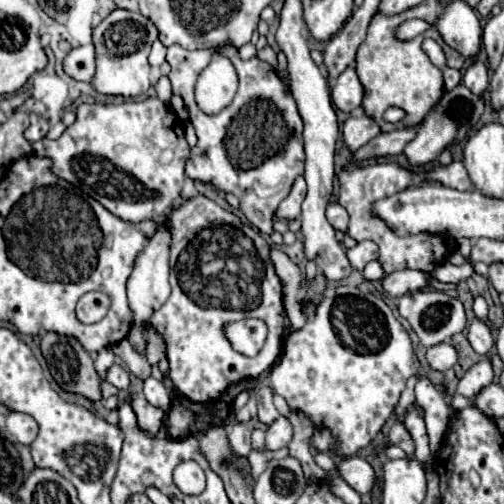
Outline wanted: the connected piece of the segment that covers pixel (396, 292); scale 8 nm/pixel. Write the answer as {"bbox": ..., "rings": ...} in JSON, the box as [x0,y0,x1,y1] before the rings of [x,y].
{"bbox":[381,269,427,297],"rings":[[[403,269],[403,271],[395,271],[391,275],[385,275],[381,285],[383,291],[389,297],[401,297],[405,293],[413,293],[417,289],[427,287],[427,275],[421,271],[413,271],[413,269]]]}

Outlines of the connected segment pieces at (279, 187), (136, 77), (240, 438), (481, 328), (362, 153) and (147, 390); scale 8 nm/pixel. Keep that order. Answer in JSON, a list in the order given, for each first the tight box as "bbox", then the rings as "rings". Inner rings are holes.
[{"bbox":[167,45,305,233],"rings":[[[171,45],[167,49],[167,61],[171,65],[171,85],[173,93],[181,95],[189,107],[191,123],[197,131],[197,145],[191,149],[191,157],[185,165],[185,175],[203,183],[211,183],[225,193],[233,193],[241,201],[243,215],[263,233],[271,233],[271,219],[277,211],[277,205],[287,197],[295,177],[303,175],[305,167],[305,153],[303,153],[303,121],[299,117],[295,99],[287,93],[285,83],[277,77],[275,69],[253,57],[243,61],[237,49],[227,47],[223,51],[237,69],[239,75],[239,93],[235,95],[233,103],[227,105],[217,115],[205,115],[195,103],[195,81],[197,75],[209,65],[213,51],[197,49],[187,51],[179,45]],[[269,101],[275,105],[277,113],[271,111],[267,115],[267,107],[259,103]],[[279,173],[279,177],[271,177]],[[259,187],[269,187],[269,197],[259,195]]]},{"bbox":[93,9,157,97],"rings":[[[115,9],[93,29],[93,43],[97,49],[97,71],[93,77],[93,87],[105,95],[137,97],[145,93],[151,87],[147,55],[155,39],[157,29],[147,17],[125,9]]]},{"bbox":[229,423,251,455],"rings":[[[235,423],[229,429],[229,443],[237,455],[249,455],[251,453],[251,429],[245,423]]]},{"bbox":[469,319,495,355],"rings":[[[473,319],[471,325],[469,325],[469,343],[471,347],[481,353],[481,355],[487,355],[487,351],[495,345],[495,339],[491,335],[491,329],[481,321],[481,319]]]},{"bbox":[355,125,419,159],"rings":[[[419,125],[395,129],[391,133],[381,133],[375,139],[371,139],[367,145],[363,145],[359,151],[355,151],[355,159],[399,155],[405,149],[405,145],[415,137],[417,129],[419,129]]]},{"bbox":[143,377,171,411],"rings":[[[149,377],[145,381],[145,387],[143,387],[143,393],[145,393],[145,399],[153,405],[153,407],[159,407],[163,411],[169,411],[169,405],[171,405],[171,397],[165,389],[165,385],[161,381],[157,381],[155,377]]]}]

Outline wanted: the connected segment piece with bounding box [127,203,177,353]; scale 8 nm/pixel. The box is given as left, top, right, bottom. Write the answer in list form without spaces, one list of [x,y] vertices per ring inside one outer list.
[[[173,203],[163,215],[159,215],[159,217],[155,219],[157,231],[147,239],[145,247],[139,251],[139,255],[137,255],[137,259],[135,259],[135,265],[133,265],[133,271],[131,271],[131,277],[129,277],[129,281],[127,281],[129,305],[131,305],[133,313],[135,313],[133,327],[131,327],[129,335],[127,335],[127,339],[131,341],[131,345],[133,345],[139,353],[145,351],[145,333],[143,333],[141,325],[143,325],[143,323],[149,323],[153,311],[159,309],[159,307],[167,301],[167,297],[169,297],[169,293],[171,293],[171,287],[169,287],[169,247],[171,247],[171,231],[167,229],[167,221],[169,221],[169,215],[173,213],[175,207],[177,207],[177,205]]]

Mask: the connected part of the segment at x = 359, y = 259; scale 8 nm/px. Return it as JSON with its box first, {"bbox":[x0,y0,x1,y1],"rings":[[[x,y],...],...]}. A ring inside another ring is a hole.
{"bbox":[347,241,379,271],"rings":[[[359,241],[355,247],[347,249],[347,257],[351,261],[351,265],[357,269],[357,271],[363,271],[363,267],[377,259],[379,257],[379,249],[373,241]]]}

